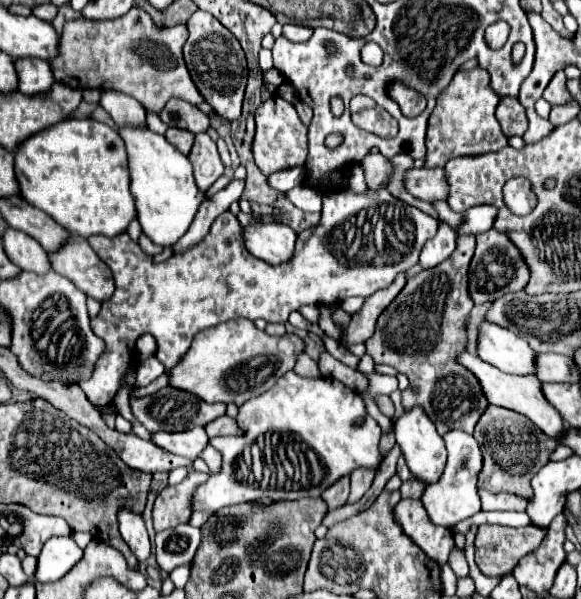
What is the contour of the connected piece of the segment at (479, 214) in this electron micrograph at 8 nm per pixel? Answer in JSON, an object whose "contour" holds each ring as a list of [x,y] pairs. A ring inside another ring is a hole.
{"contour":[[[493,205],[471,207],[469,211],[465,211],[465,221],[457,231],[459,231],[459,235],[463,235],[463,233],[471,233],[471,235],[483,233],[483,231],[493,227],[495,217],[497,217],[497,207],[493,207]]]}

